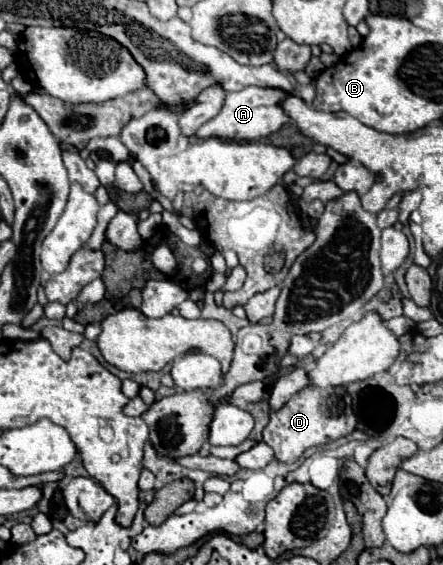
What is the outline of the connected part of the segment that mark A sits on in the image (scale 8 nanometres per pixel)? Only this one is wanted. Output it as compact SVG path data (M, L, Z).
M245 87L237 93L227 93L219 115L207 121L203 127L199 127L197 137L199 139L221 137L221 139L231 139L231 141L251 141L267 137L279 131L289 121L289 117L277 105L281 99L283 99L283 91L263 89L263 87Z

